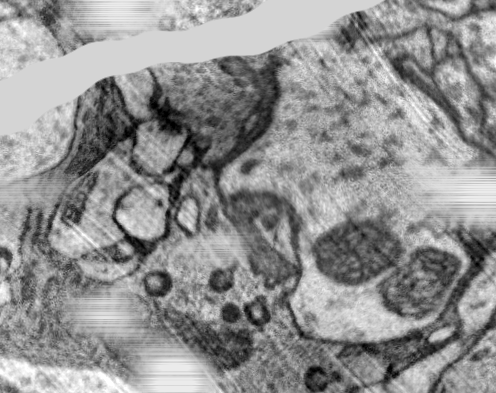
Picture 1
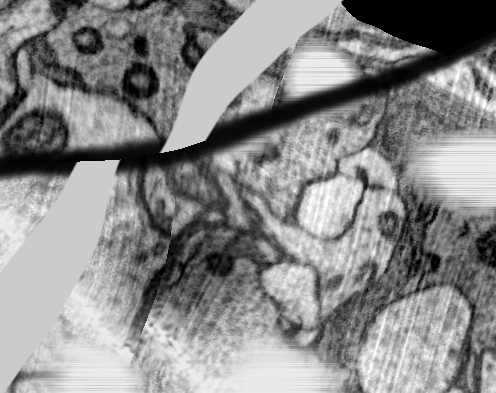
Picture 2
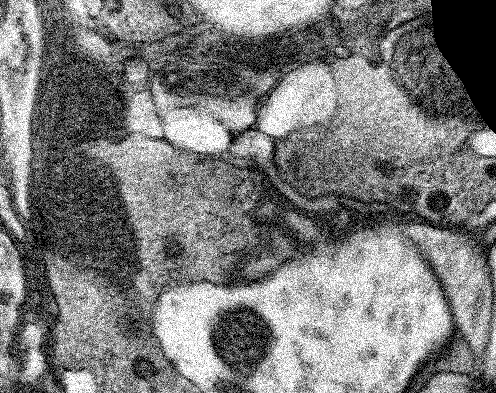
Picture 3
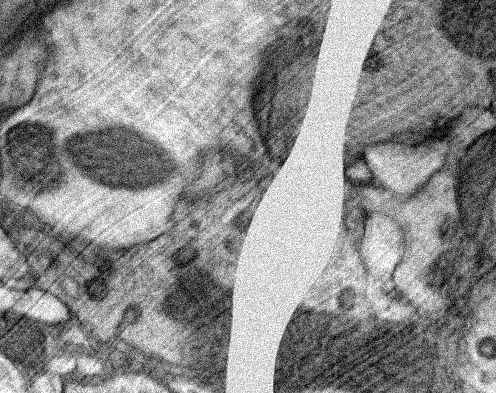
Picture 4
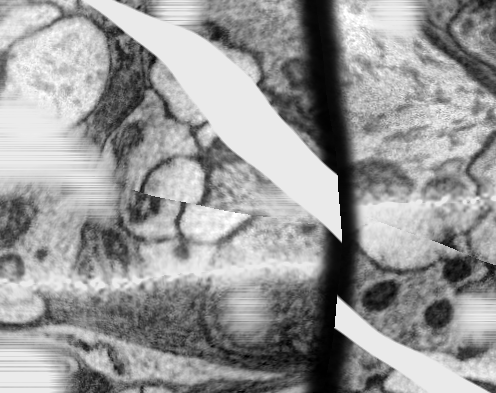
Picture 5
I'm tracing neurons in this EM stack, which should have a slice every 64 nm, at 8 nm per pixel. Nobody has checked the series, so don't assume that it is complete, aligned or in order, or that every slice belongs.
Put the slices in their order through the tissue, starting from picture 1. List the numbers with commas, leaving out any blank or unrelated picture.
1, 4, 2, 5, 3

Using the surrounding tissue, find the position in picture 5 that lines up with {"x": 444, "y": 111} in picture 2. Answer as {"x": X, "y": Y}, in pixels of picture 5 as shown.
{"x": 129, "y": 325}

